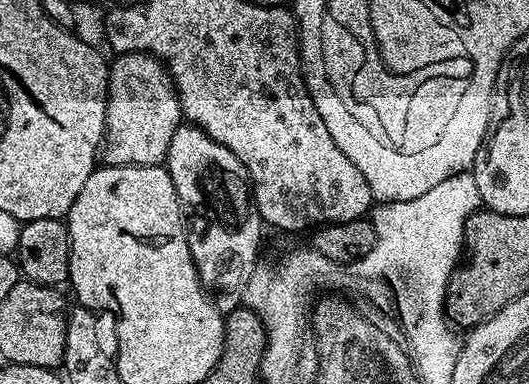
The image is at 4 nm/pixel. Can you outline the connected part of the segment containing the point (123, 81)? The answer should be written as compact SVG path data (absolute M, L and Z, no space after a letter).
M128 51L108 67L104 155L115 167L148 167L163 162L172 133L183 122L178 90L166 64L145 51Z

